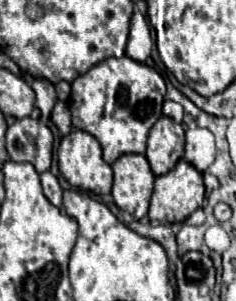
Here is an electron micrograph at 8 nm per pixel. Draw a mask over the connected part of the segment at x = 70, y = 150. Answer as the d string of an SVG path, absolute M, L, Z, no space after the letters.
M73 128L59 146L59 170L73 188L95 194L109 194L113 170L101 156L101 144L89 132Z

